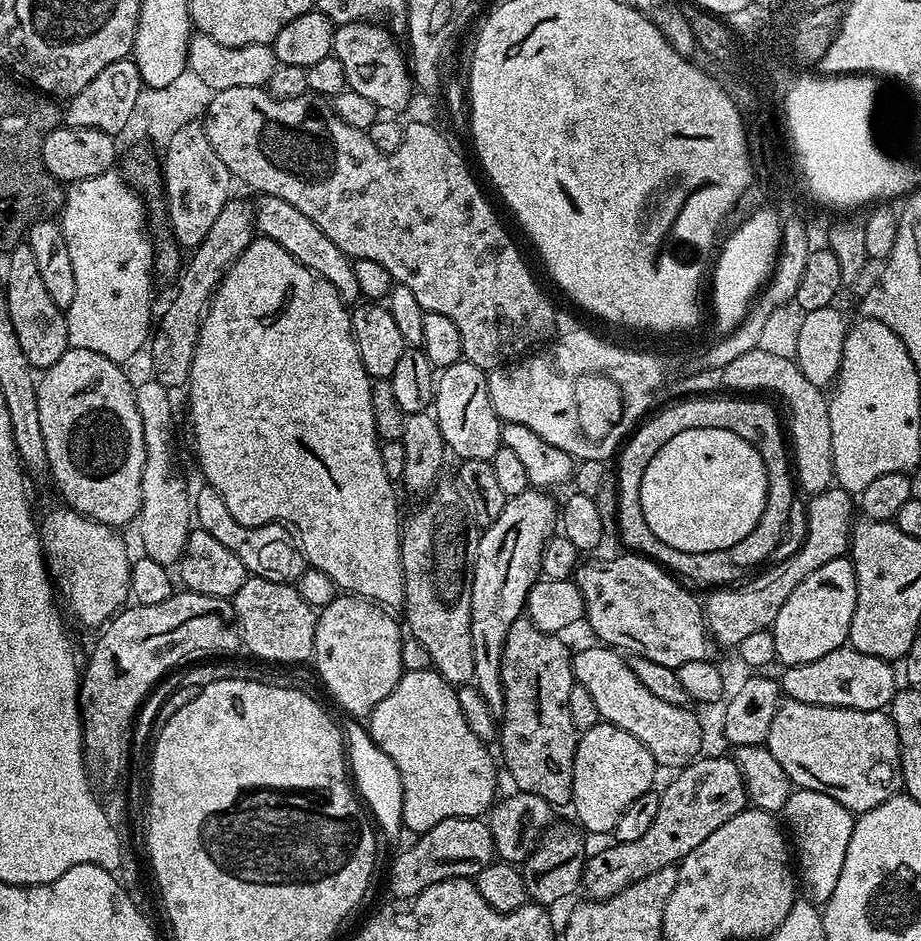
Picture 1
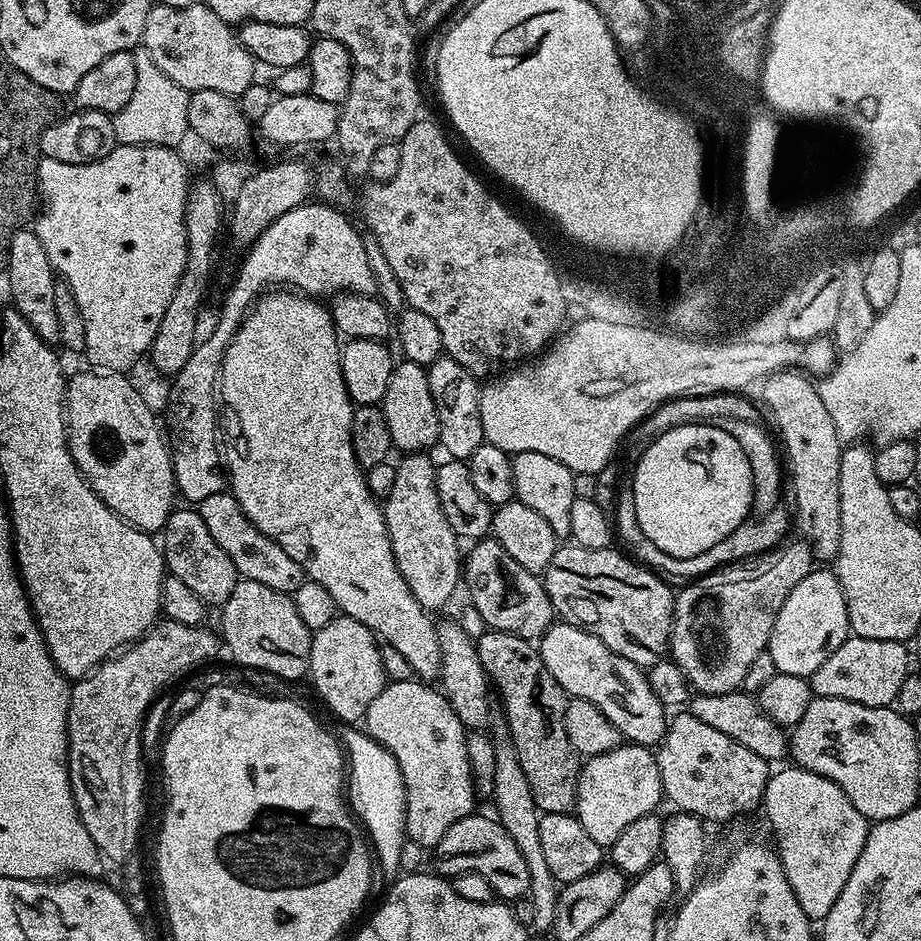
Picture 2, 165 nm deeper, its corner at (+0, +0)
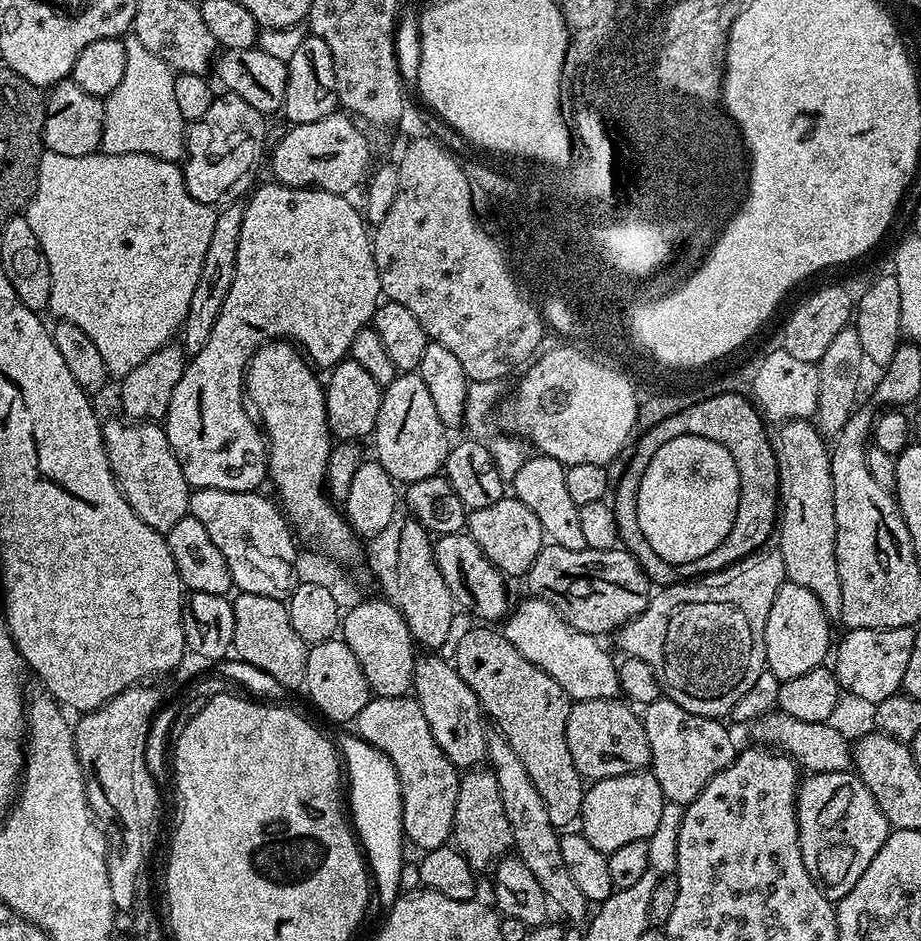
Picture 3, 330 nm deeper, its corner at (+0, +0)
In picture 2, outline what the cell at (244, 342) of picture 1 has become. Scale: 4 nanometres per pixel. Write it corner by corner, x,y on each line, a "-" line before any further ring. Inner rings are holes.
269,290
257,299
256,303
248,310
247,316
240,324
240,329
234,334
230,346
224,351
224,361
220,364
220,378
218,381
218,396
222,401
222,428
228,431
232,439
232,449
226,452
226,484
232,497
242,506
246,518
262,530
262,534
273,538
285,538
284,536
300,536
304,532
304,540
308,543
308,553
302,556
302,567
307,579
318,582
318,586
326,586
330,598
334,598
337,609
343,615
362,622
384,644
394,646
406,662
410,662
413,677
425,682
432,682
440,675
442,666
442,654
438,650
437,621
432,621
429,609
424,608
414,594
410,594
410,586
406,586
406,578
398,570
394,562
394,550
390,546
390,534
386,530
384,521
384,509
381,501
372,495
368,488
365,469
361,468
354,454
352,445
352,414
354,405
350,394
346,390
346,382
342,378
342,366
340,365
341,337
338,335
331,311
324,308
319,299
305,296
296,290

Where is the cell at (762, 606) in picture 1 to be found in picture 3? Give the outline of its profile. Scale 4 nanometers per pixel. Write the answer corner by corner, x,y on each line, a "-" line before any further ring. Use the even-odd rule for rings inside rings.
768,546
723,572
687,582
672,582
667,585
669,588
661,592
659,589
649,599
646,610
619,629
614,639
625,648
628,656
642,658
642,662
656,672
661,693
682,706
682,710
690,710
690,714
699,716
724,718
731,713
734,702
738,702
766,670
766,618
770,618
770,606
774,606
774,598
785,582
786,566
780,549

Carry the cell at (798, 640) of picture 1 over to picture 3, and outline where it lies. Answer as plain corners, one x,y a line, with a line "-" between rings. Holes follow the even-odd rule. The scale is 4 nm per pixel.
785,582
774,598
774,606
770,606
770,618
766,618
766,668
780,681
798,678
798,674
806,674
806,670
814,670
829,659
830,645
833,643
828,615
822,610
822,602
806,590
806,586
798,586

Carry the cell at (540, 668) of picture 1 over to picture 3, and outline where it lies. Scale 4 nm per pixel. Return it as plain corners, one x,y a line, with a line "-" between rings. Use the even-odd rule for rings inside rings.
476,626
456,644
454,663
462,682
474,690
483,715
497,724
499,735
514,746
514,754
526,766
530,782
534,782
542,802
546,802
546,814
557,830
568,830
580,819
580,807
584,801
585,781
570,758
570,746
566,746
566,718
573,701
534,662
522,658
518,650
504,637
503,631
492,626

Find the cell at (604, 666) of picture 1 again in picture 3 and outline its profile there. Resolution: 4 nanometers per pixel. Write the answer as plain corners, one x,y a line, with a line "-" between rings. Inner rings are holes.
535,598
527,599
517,608
515,605
502,624
504,637
512,643
514,650
550,674
573,701
617,699
621,695
616,674
618,664
600,645
601,641
567,624
554,606

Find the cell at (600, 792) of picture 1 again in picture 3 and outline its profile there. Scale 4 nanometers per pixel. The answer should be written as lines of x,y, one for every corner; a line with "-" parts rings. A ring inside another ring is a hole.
648,770
622,774
618,778
594,780
584,789
578,828
594,850
607,854
630,842
649,841
658,830
664,803
662,786
658,786

